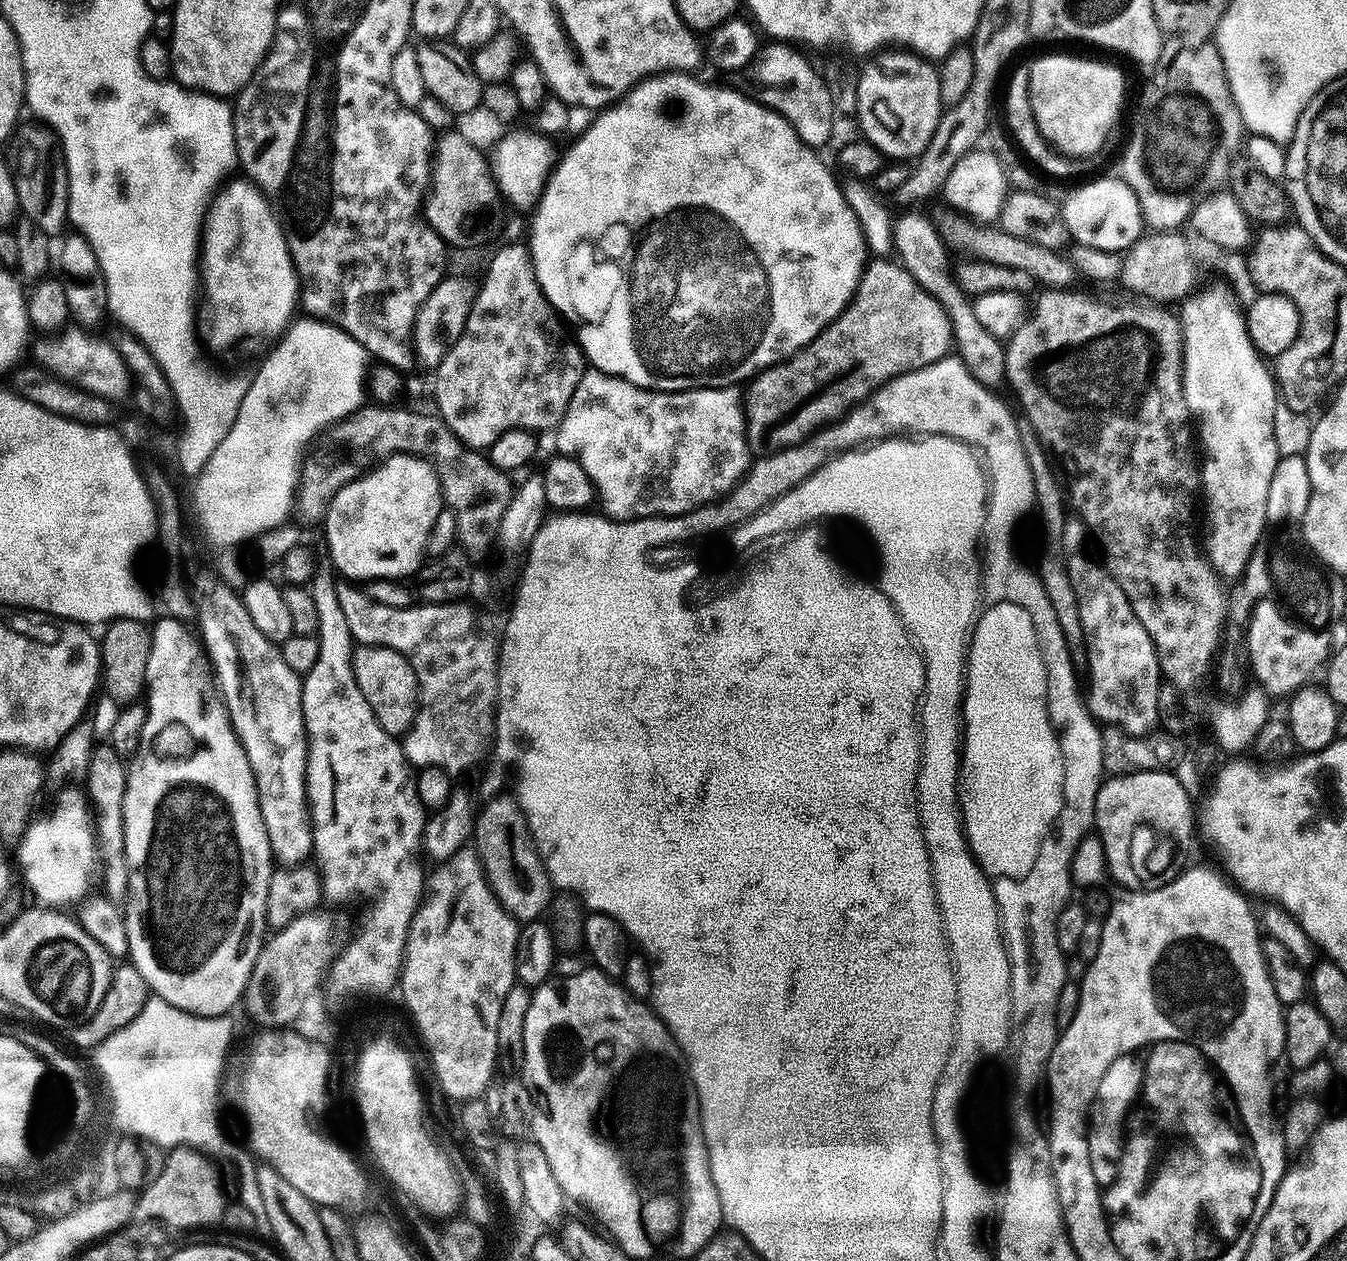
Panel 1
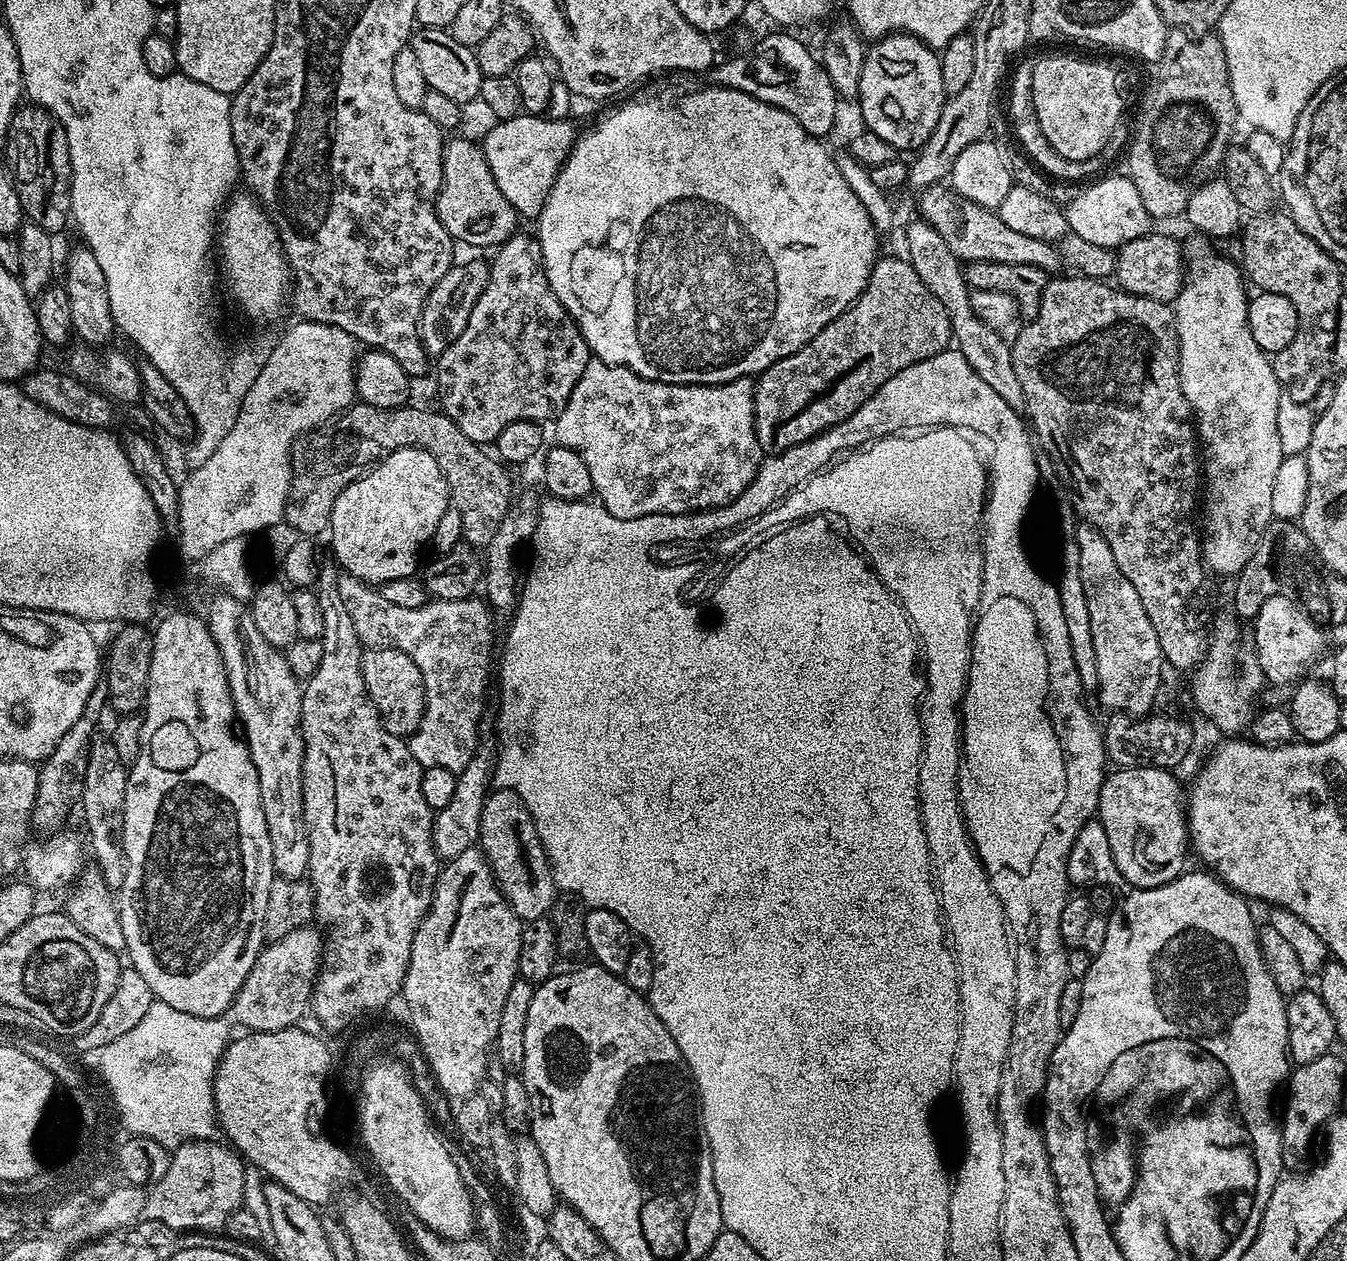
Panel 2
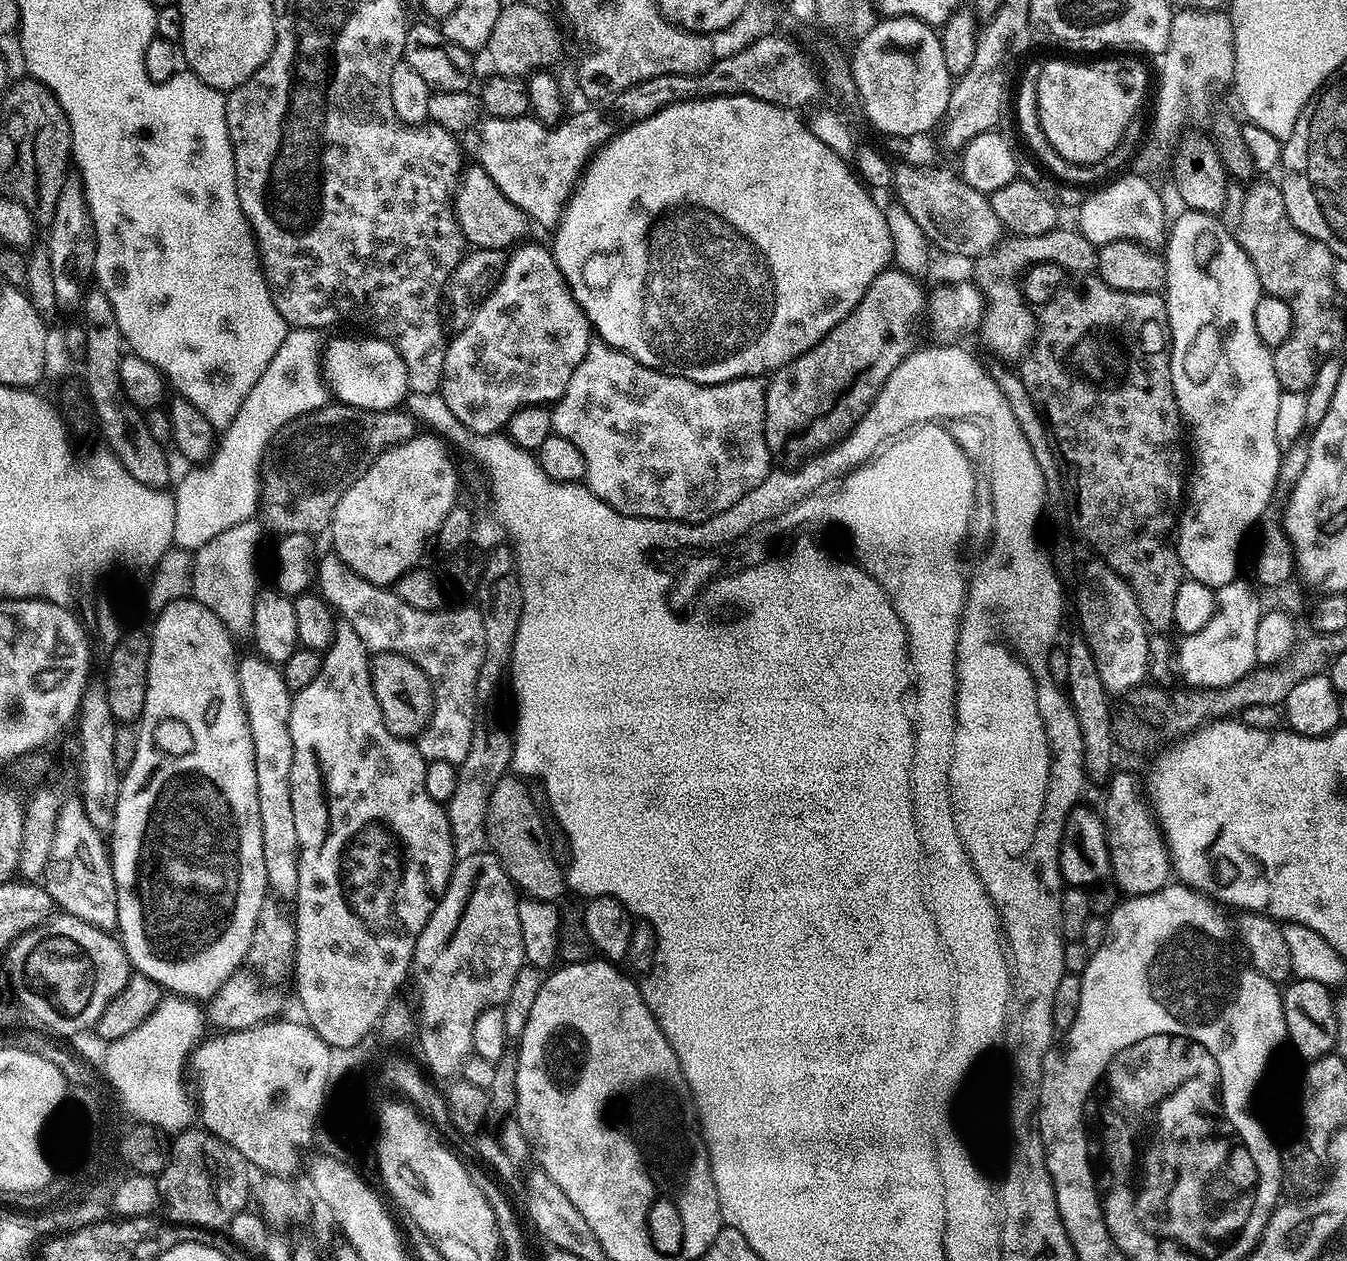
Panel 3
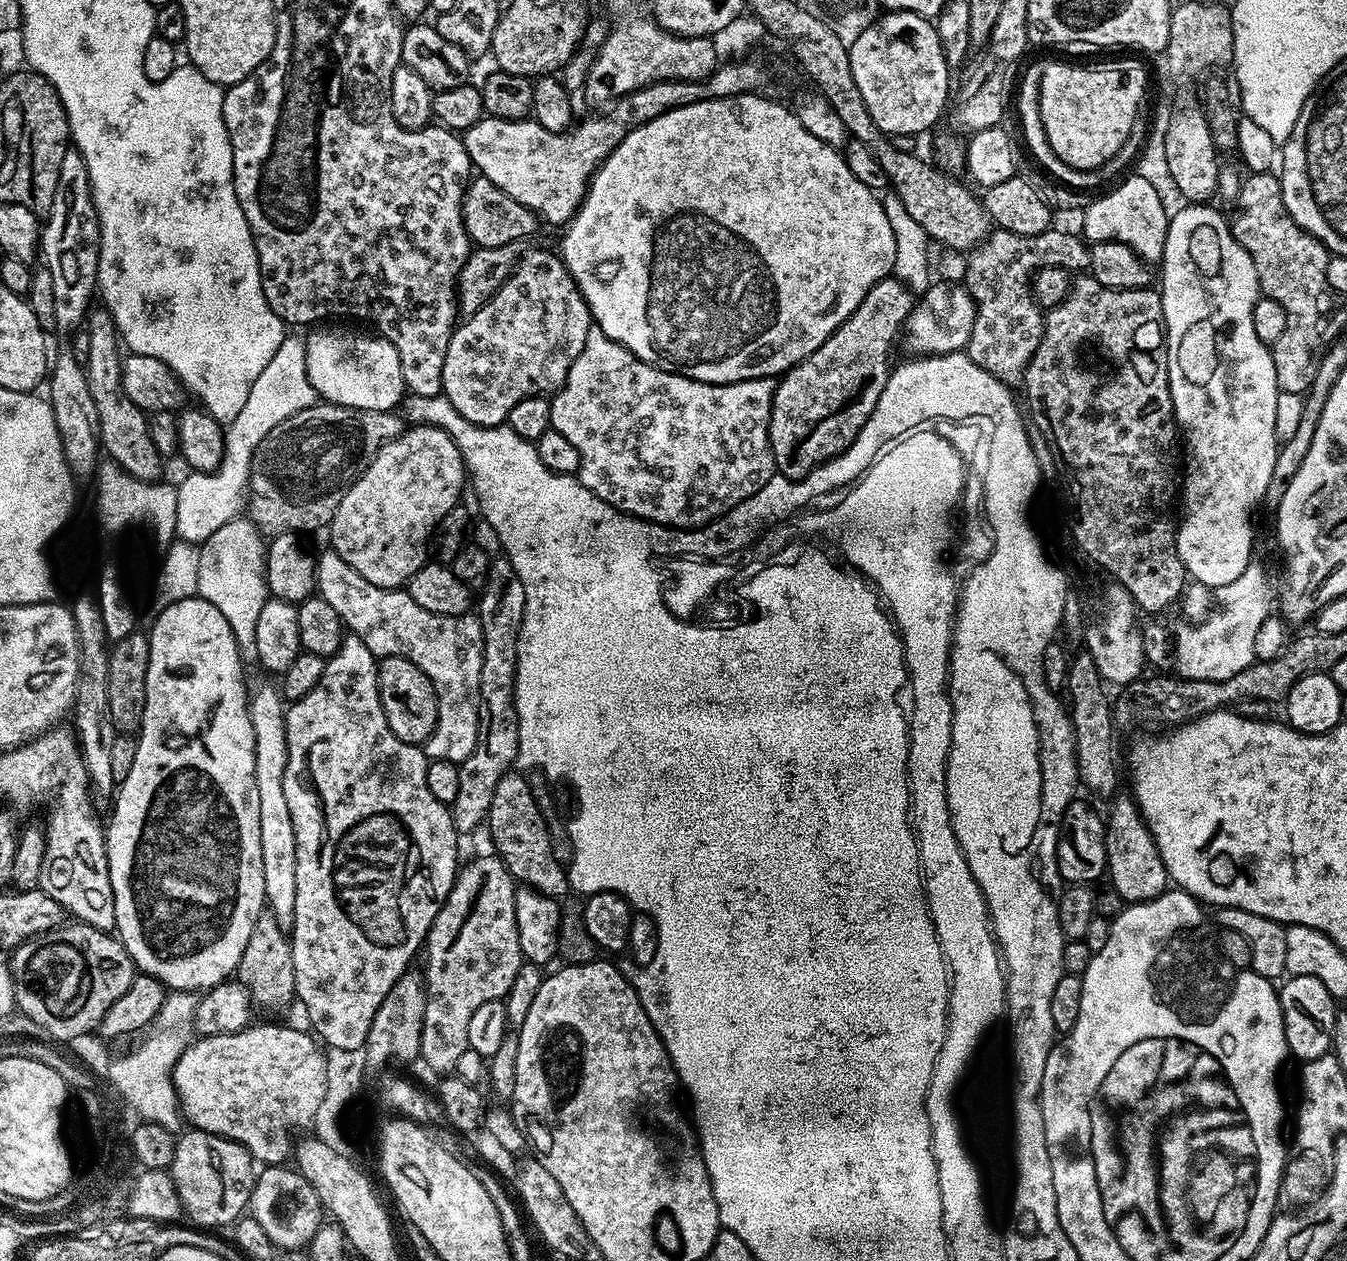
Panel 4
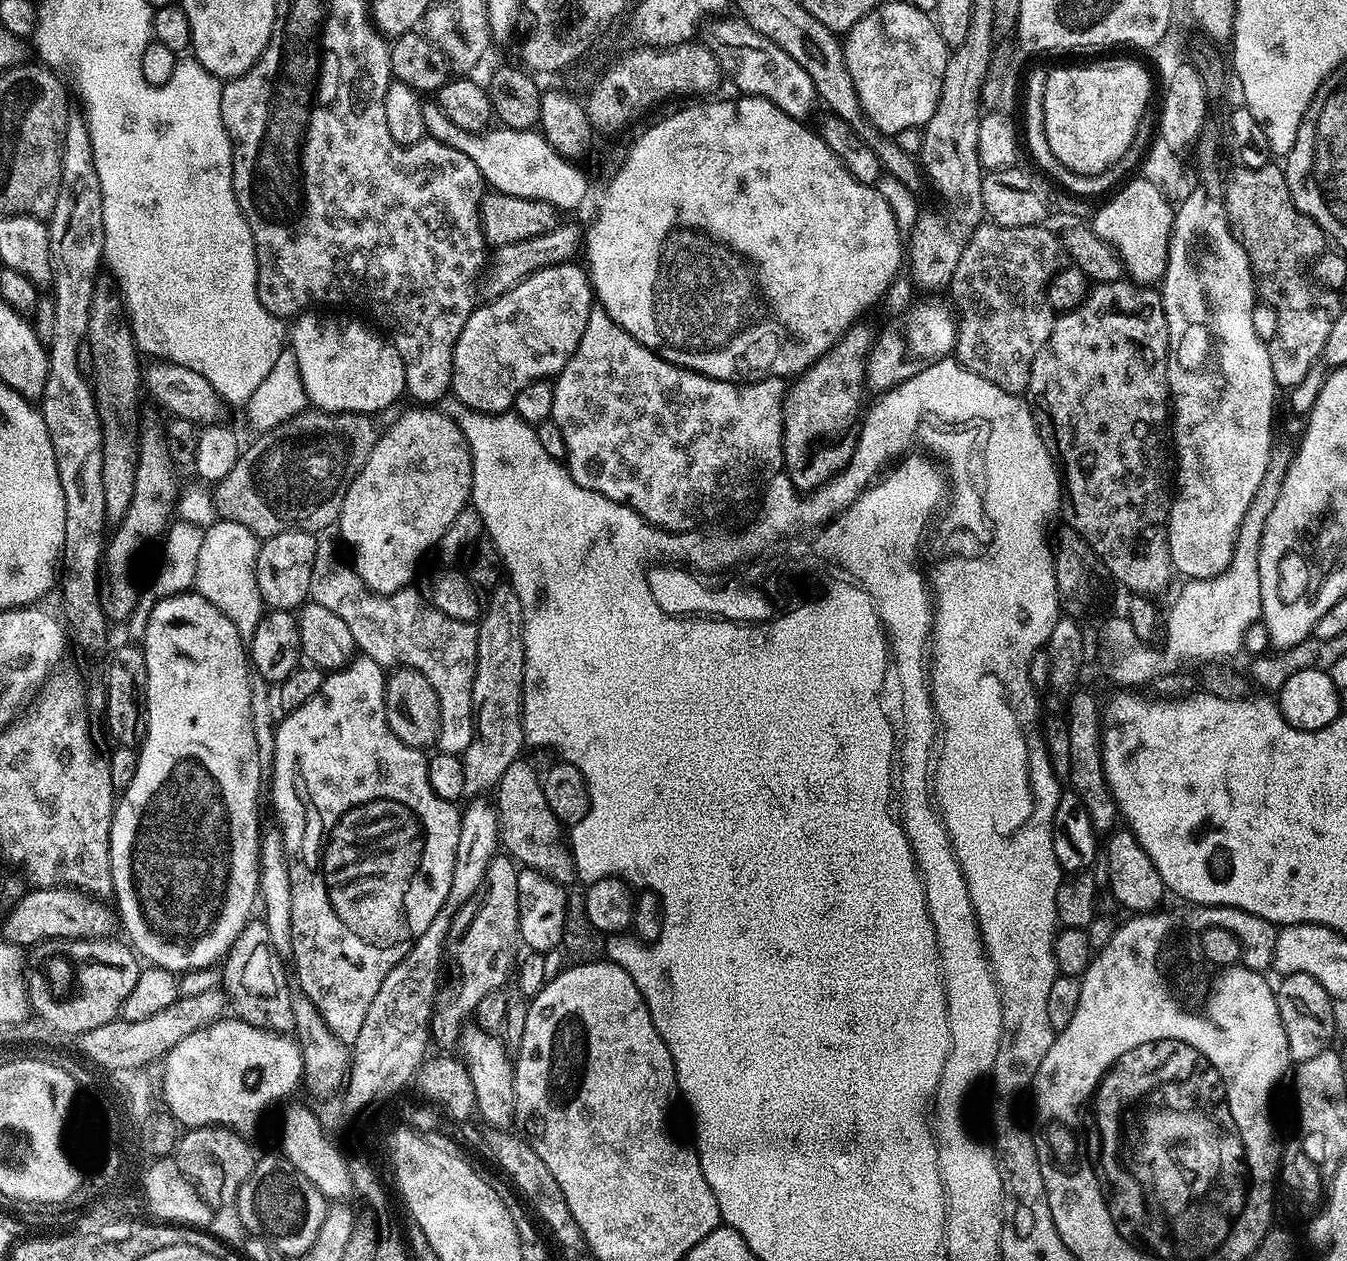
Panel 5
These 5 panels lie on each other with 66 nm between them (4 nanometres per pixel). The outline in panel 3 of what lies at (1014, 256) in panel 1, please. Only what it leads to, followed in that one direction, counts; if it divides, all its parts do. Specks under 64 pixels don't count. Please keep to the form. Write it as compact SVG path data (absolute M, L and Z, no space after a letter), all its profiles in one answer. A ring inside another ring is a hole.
M900 162L895 165L896 173L892 179L891 191L896 192L895 199L922 226L922 234L936 247L952 256L972 256L979 258L992 251L1001 243L1006 229L1000 223L998 214L994 214L992 201L985 193L979 192L967 184L960 174L953 173L948 168L915 168L912 162Z

